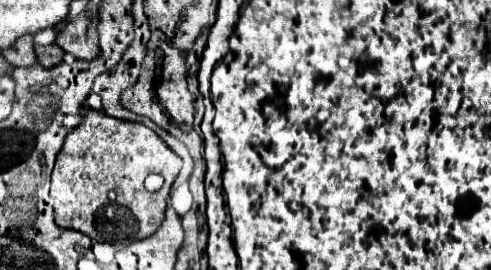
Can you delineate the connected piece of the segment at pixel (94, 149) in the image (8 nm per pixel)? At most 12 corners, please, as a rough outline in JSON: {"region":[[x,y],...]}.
{"region":[[90,109],[56,157],[56,225],[134,243],[182,159]]}

